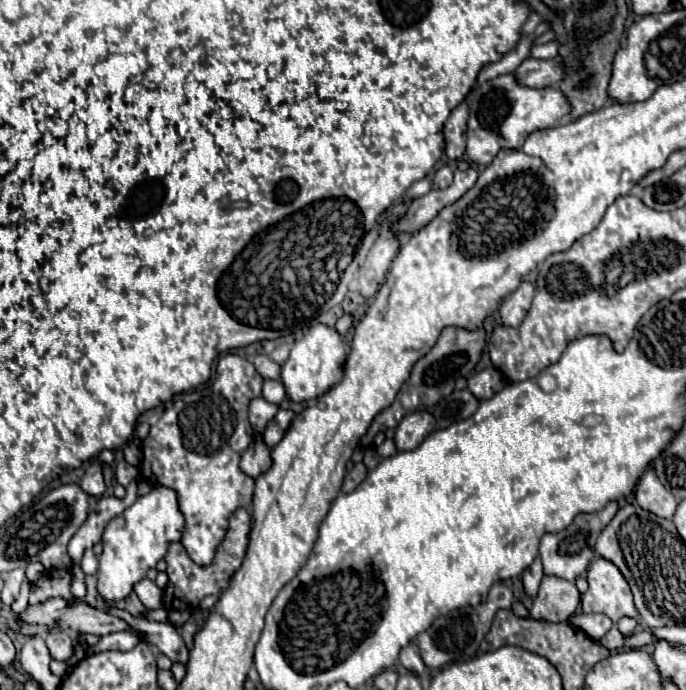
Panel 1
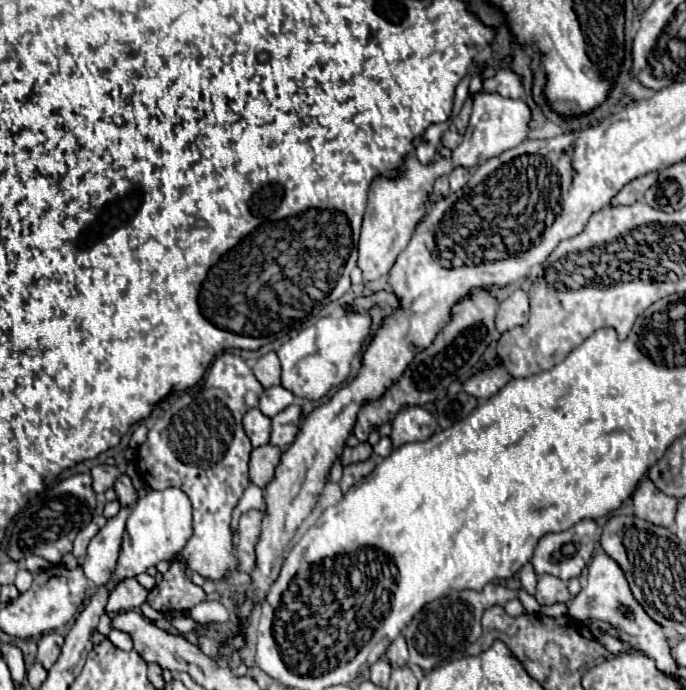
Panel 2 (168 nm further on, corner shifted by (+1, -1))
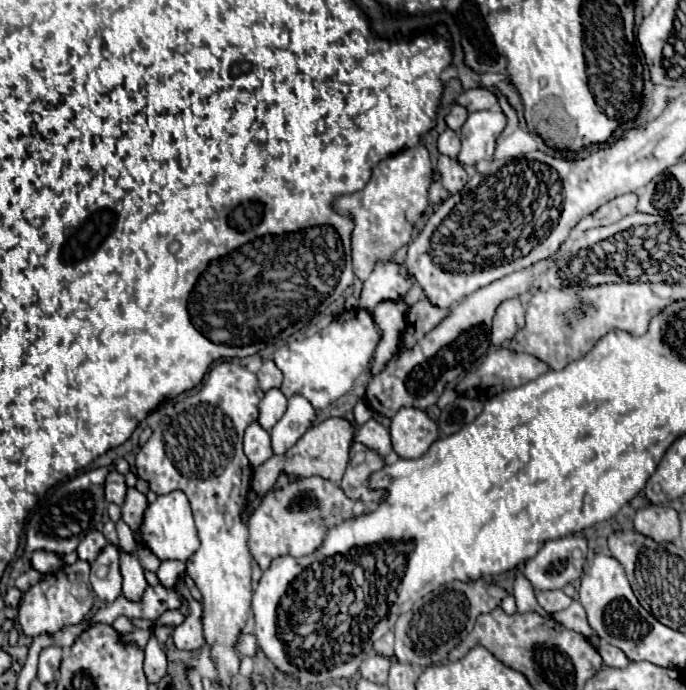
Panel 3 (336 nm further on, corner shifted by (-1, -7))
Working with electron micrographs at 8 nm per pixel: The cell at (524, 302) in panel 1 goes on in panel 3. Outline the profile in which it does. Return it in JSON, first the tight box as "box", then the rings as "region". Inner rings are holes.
{"box":[490,298,524,346],"region":[[[510,298],[504,300],[496,314],[494,314],[494,322],[492,322],[492,334],[490,340],[492,344],[500,346],[508,340],[514,338],[514,334],[524,326],[524,308],[520,304],[518,298]]]}

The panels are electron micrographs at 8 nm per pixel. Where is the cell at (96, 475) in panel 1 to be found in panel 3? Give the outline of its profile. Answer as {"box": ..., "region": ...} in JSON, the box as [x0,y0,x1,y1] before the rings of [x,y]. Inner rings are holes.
{"box":[106,470,128,506],"region":[[[112,470],[108,474],[108,478],[106,478],[106,500],[120,506],[124,502],[124,498],[126,498],[126,490],[128,490],[128,486],[126,486],[124,474]]]}

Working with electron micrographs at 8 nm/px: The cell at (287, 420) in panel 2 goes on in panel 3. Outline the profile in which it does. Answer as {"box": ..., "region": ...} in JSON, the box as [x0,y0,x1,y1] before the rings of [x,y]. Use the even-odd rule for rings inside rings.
{"box":[270,396,316,454],"region":[[[292,396],[288,400],[288,408],[284,416],[270,430],[274,454],[284,454],[286,450],[290,450],[312,426],[314,418],[316,418],[316,410],[312,408],[312,404],[308,400],[302,400],[302,396]]]}

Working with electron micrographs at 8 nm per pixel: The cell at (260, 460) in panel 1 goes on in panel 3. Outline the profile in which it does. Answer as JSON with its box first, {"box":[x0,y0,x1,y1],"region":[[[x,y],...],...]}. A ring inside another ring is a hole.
{"box":[252,418,354,494],"region":[[[328,418],[316,426],[312,426],[298,442],[294,448],[290,448],[282,456],[272,456],[266,460],[262,466],[254,468],[254,478],[252,478],[252,490],[256,494],[268,492],[280,472],[288,472],[294,476],[322,476],[326,480],[332,480],[338,484],[342,480],[342,474],[348,466],[348,450],[354,442],[354,426],[346,418]]]}

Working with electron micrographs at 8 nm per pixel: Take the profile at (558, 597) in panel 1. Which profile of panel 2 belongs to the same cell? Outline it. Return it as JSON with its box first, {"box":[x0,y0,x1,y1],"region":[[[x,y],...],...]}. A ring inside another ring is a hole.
{"box":[534,576,572,606],"region":[[[540,576],[538,578],[538,590],[534,594],[534,598],[538,600],[538,604],[542,606],[550,606],[550,604],[558,604],[558,602],[568,602],[572,596],[568,592],[566,582],[562,582],[556,576]]]}

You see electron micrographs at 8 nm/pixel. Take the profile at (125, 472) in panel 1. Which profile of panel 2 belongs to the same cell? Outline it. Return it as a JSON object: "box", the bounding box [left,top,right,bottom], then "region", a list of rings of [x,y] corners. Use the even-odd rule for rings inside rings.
{"box":[114,474,136,506],"region":[[[122,474],[122,476],[116,480],[116,486],[114,486],[114,488],[116,488],[118,500],[120,500],[122,506],[124,506],[124,504],[128,504],[128,506],[134,504],[134,500],[136,500],[136,490],[134,490],[128,474]]]}

